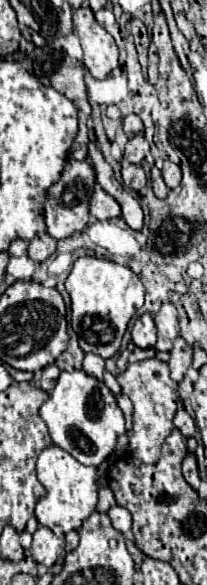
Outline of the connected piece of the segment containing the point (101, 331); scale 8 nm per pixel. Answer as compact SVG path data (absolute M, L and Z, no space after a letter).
M82 256L74 262L64 286L72 300L70 326L78 334L80 348L102 358L114 356L120 350L120 340L130 318L144 304L144 286L140 278L128 266L120 266L106 258Z

